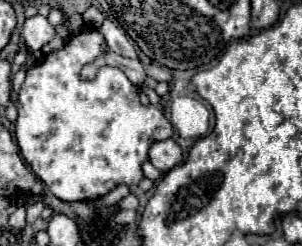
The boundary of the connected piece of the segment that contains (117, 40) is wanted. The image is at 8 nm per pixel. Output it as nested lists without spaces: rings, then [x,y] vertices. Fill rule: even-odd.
[[[104,20],[104,24],[100,26],[100,34],[104,36],[108,48],[114,50],[116,54],[122,54],[126,58],[138,58],[138,54],[134,50],[134,42],[130,40],[130,36],[122,28],[114,26],[110,20]]]

